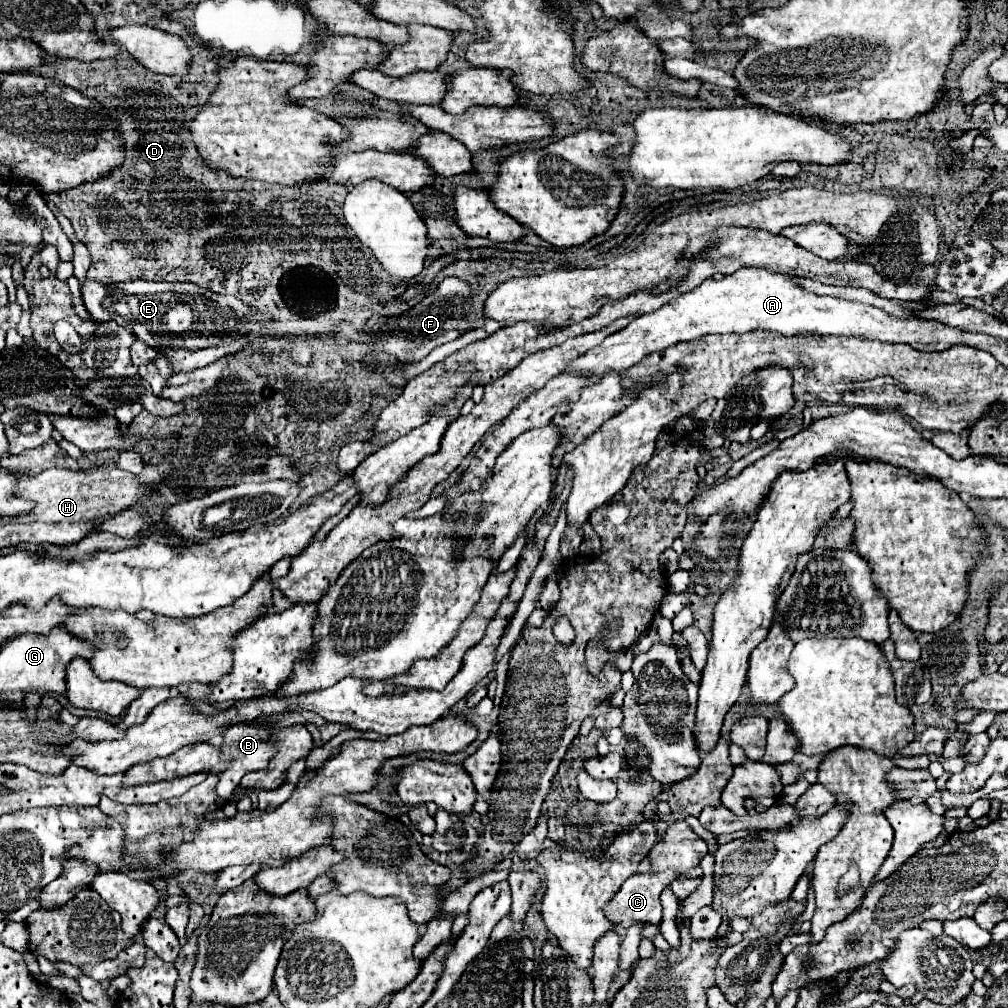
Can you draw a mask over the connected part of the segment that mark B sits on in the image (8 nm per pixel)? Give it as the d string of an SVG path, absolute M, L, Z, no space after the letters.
M263 721L235 723L235 725L225 729L221 747L213 747L209 743L181 747L179 751L171 753L169 757L161 757L161 759L155 759L151 763L139 763L139 765L131 767L125 773L125 783L139 785L139 783L149 783L149 781L159 781L159 779L175 779L175 777L193 775L195 771L209 771L209 773L219 775L219 783L217 783L215 791L219 797L227 799L239 787L239 781L243 775L267 767L269 759L275 755L271 737L273 737L273 731L269 731L269 723L263 723Z

